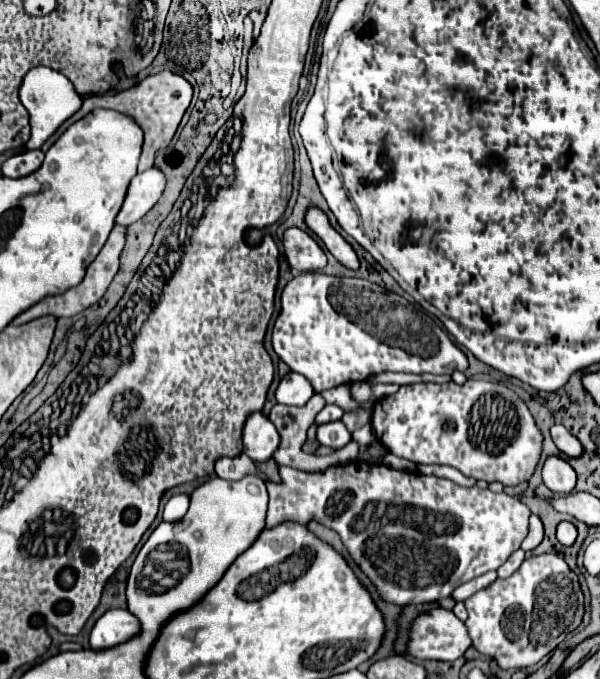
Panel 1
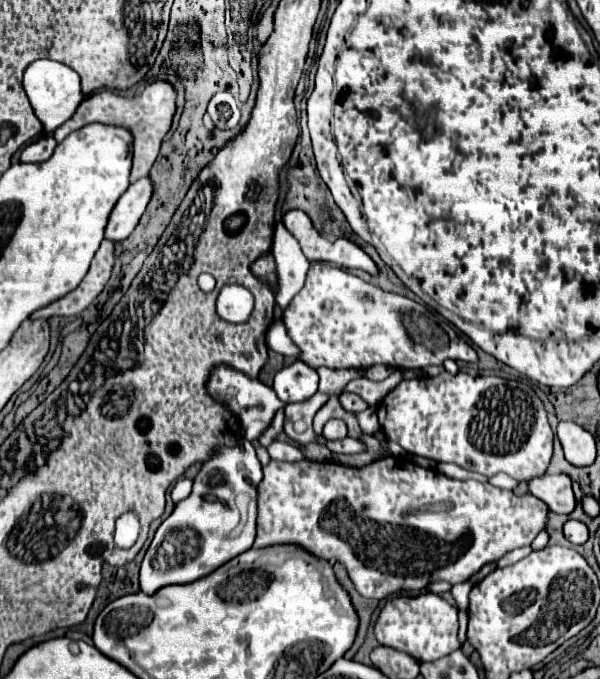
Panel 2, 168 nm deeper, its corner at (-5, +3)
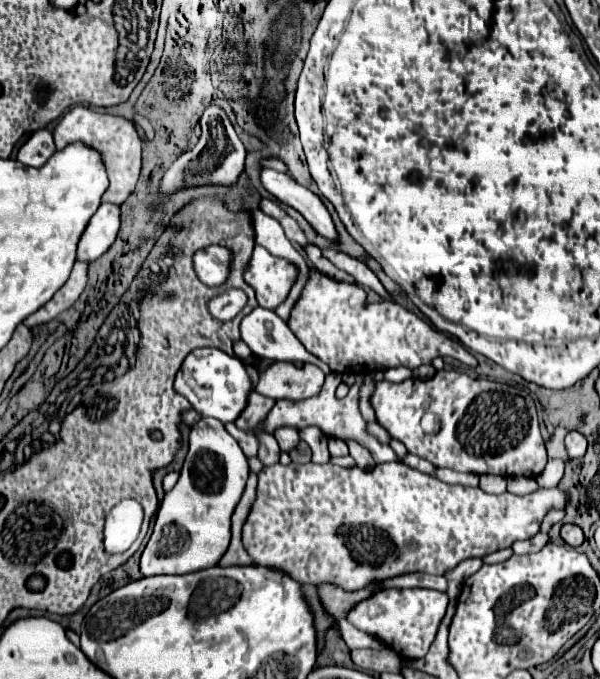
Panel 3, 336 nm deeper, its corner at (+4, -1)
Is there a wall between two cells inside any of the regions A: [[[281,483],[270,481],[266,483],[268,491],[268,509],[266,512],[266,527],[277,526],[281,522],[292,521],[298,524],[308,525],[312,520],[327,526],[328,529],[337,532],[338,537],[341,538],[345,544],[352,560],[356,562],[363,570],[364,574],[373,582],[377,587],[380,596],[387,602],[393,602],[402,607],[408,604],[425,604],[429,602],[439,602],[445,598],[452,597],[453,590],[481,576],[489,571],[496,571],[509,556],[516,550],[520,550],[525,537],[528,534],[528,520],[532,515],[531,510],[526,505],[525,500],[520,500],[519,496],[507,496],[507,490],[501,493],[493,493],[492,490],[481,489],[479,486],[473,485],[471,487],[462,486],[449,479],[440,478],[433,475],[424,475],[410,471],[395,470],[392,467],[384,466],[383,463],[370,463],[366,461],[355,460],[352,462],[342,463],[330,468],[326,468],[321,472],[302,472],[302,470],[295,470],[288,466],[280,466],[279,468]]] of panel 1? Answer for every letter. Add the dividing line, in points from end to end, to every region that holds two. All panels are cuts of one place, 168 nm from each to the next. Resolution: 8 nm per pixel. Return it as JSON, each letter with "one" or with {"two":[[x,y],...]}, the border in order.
{"A":"one"}

